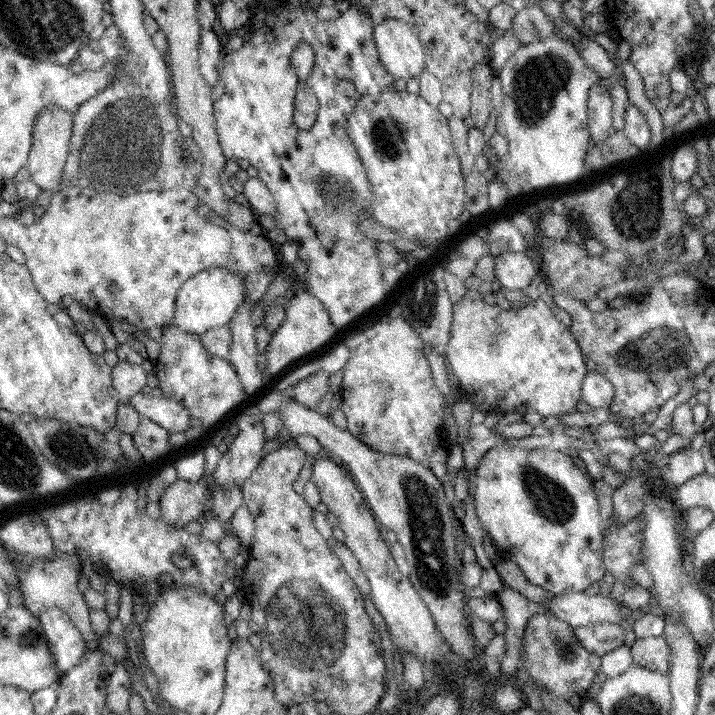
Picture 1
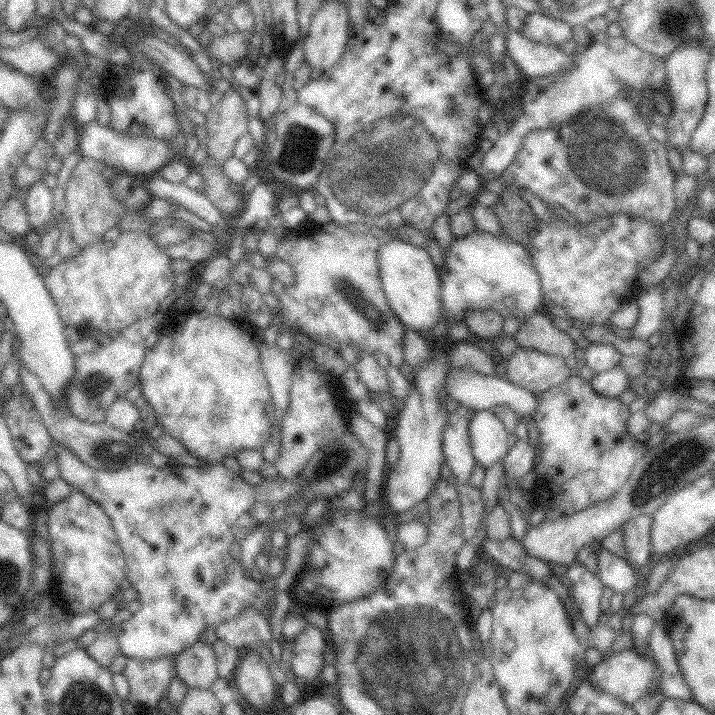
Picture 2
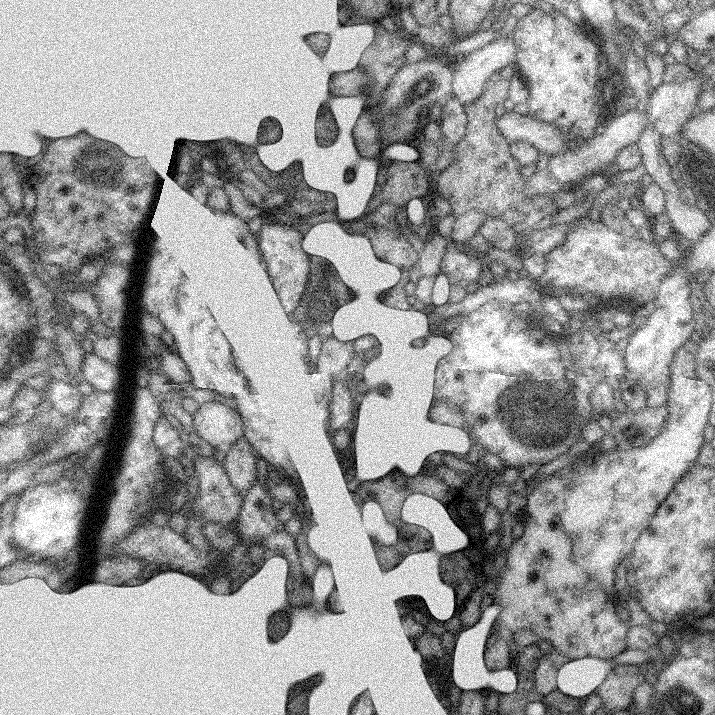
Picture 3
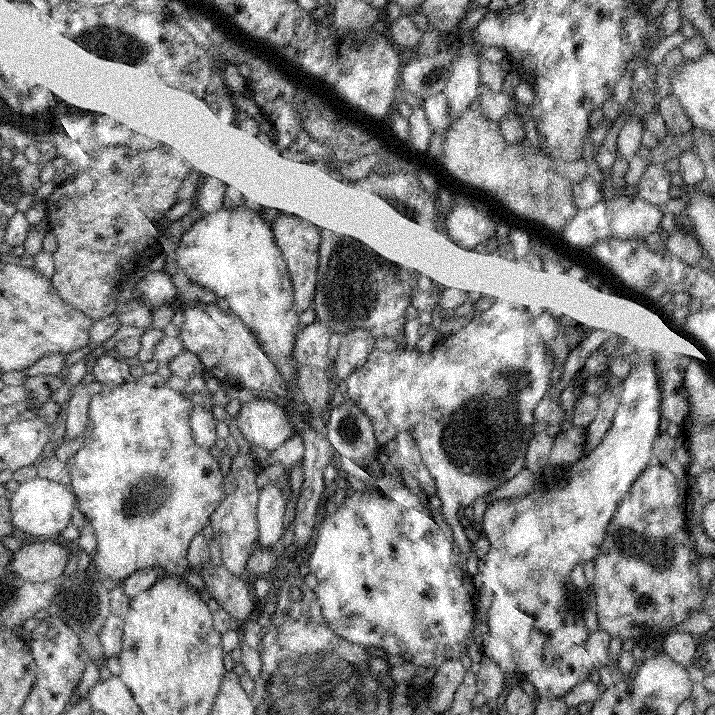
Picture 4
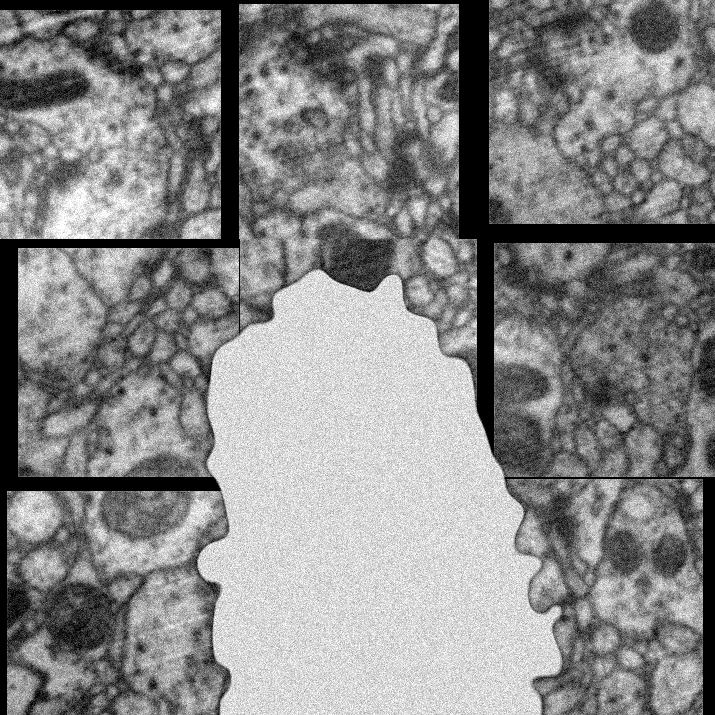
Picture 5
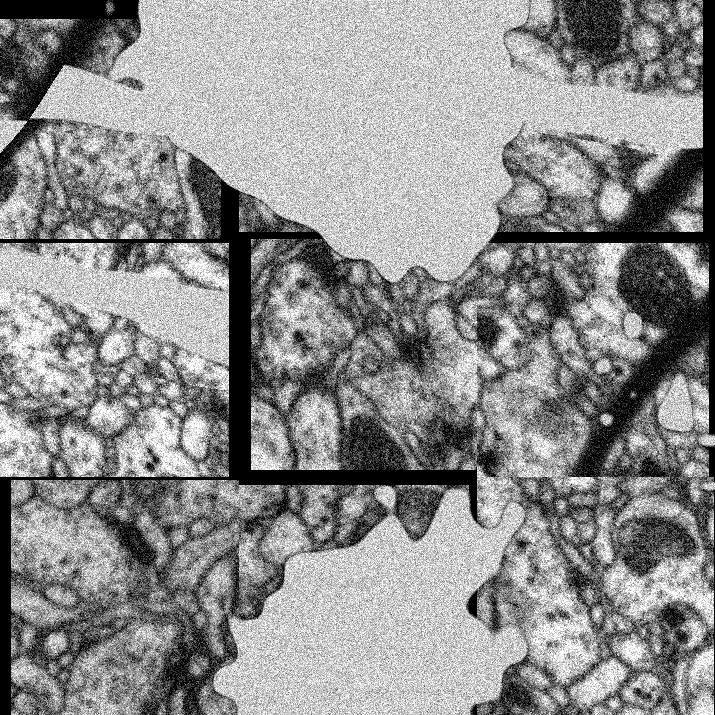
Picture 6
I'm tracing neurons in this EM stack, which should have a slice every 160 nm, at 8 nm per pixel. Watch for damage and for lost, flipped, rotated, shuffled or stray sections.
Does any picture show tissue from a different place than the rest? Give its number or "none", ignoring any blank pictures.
none

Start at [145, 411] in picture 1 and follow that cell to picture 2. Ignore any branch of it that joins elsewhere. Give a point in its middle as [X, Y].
[476, 392]

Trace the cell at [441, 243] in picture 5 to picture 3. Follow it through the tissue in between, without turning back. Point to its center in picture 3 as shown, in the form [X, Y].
[461, 264]

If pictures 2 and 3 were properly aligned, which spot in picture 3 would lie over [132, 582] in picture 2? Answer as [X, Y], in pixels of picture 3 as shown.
[624, 578]

